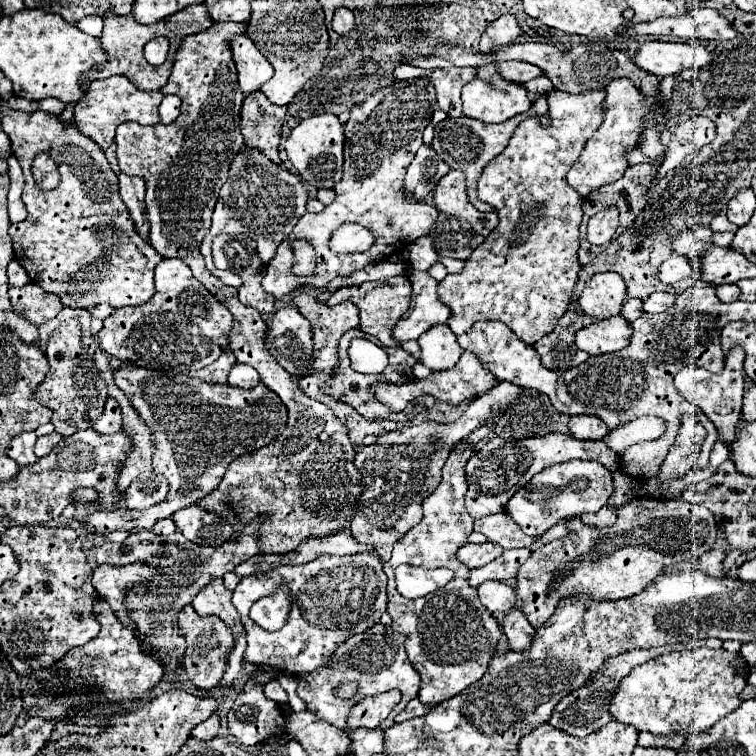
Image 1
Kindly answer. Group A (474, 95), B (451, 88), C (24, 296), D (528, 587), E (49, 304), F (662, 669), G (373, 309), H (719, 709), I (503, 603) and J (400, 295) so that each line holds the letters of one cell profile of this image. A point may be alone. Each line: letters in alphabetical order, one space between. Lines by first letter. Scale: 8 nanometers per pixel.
A
B
C E
D
F H
G J
I

